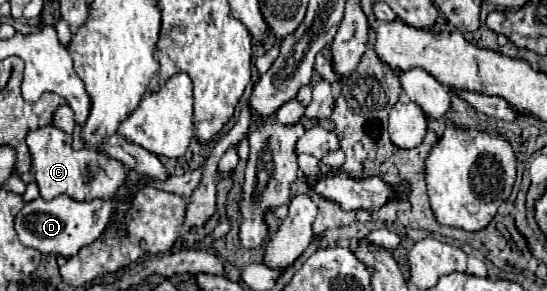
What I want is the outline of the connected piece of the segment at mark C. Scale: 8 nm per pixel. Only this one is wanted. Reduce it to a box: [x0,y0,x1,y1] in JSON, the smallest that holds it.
[27,125,127,201]

